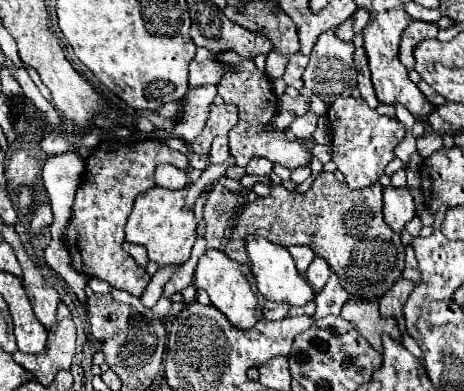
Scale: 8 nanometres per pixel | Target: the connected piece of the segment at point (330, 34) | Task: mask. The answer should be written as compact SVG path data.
M333 29L323 33L315 43L313 53L309 57L309 65L303 73L305 87L311 89L313 95L323 99L325 103L333 103L337 97L349 97L351 91L357 87L357 69L353 67L353 51L355 51L353 43L337 39Z

